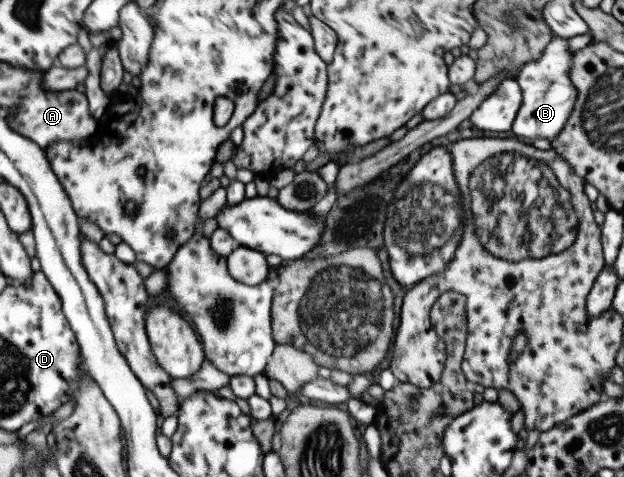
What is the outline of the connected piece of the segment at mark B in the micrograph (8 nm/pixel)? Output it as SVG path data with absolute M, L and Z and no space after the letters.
M554 37L539 60L521 66L515 80L522 92L522 106L514 120L512 136L531 143L537 138L550 141L561 133L578 98L578 90L570 80L572 56L573 53L568 51L568 39Z

